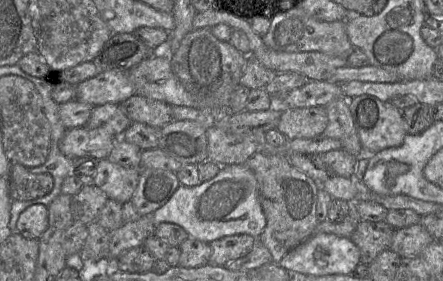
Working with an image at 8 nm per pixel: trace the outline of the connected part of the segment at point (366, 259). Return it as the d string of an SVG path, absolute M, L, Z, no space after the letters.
M360 221L350 239L359 248L361 262L369 265L379 253L390 249L395 229L385 221Z

